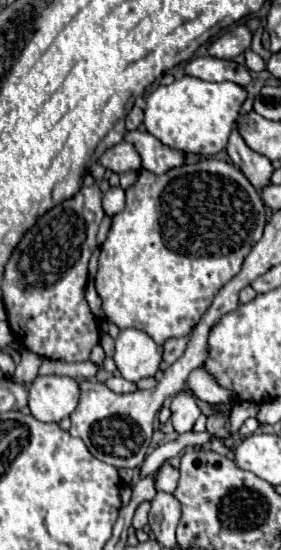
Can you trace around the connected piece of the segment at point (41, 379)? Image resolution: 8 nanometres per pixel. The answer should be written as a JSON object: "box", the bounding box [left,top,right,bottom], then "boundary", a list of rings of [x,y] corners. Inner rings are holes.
{"box":[29,376,79,422],"boundary":[[[37,376],[29,388],[31,414],[41,422],[61,422],[77,408],[79,388],[67,376]]]}

